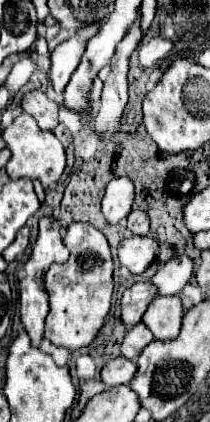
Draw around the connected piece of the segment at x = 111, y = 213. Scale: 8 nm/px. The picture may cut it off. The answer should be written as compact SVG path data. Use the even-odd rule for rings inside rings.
M116 177L108 183L104 199L102 199L102 213L108 223L122 221L134 203L134 183L128 177Z

